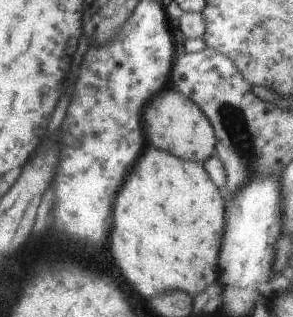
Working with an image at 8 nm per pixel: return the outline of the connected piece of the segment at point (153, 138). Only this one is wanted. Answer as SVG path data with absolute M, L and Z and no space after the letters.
M164 88L159 95L155 94L142 112L145 133L149 137L149 145L166 151L179 159L203 163L214 153L215 135L209 120L199 107L174 89Z

